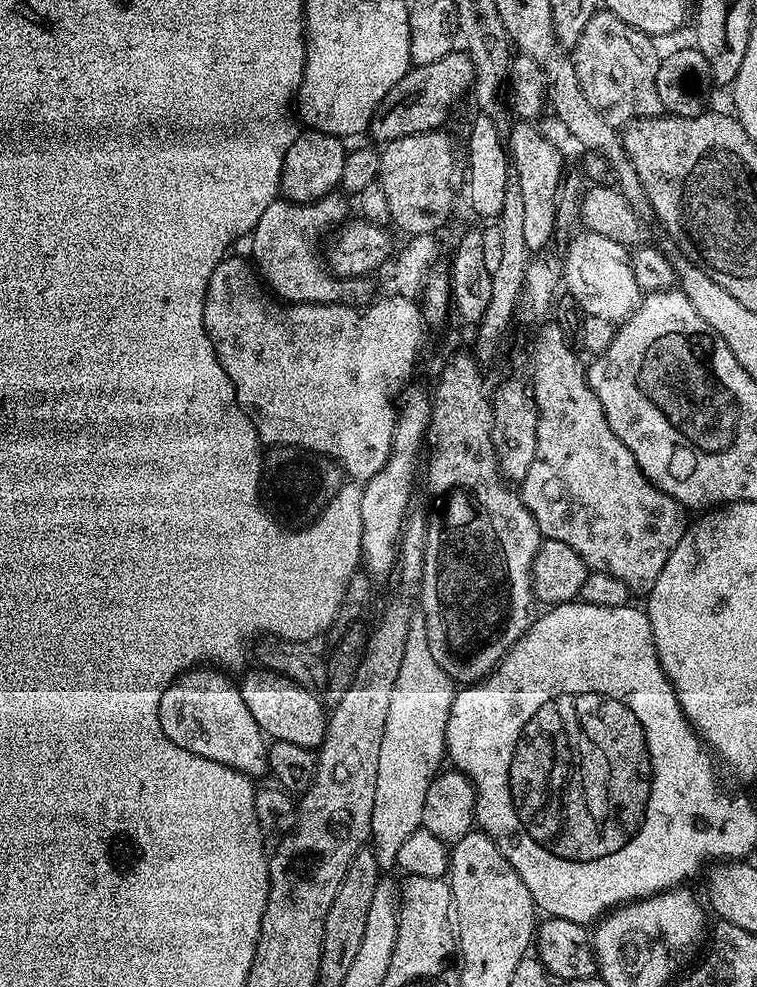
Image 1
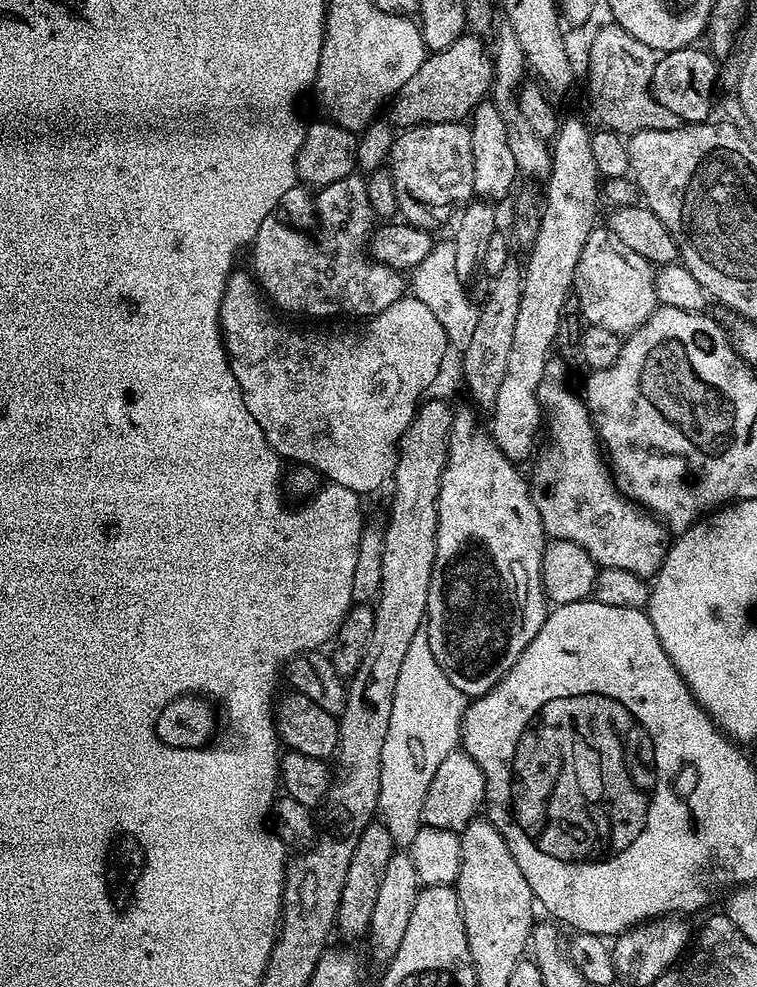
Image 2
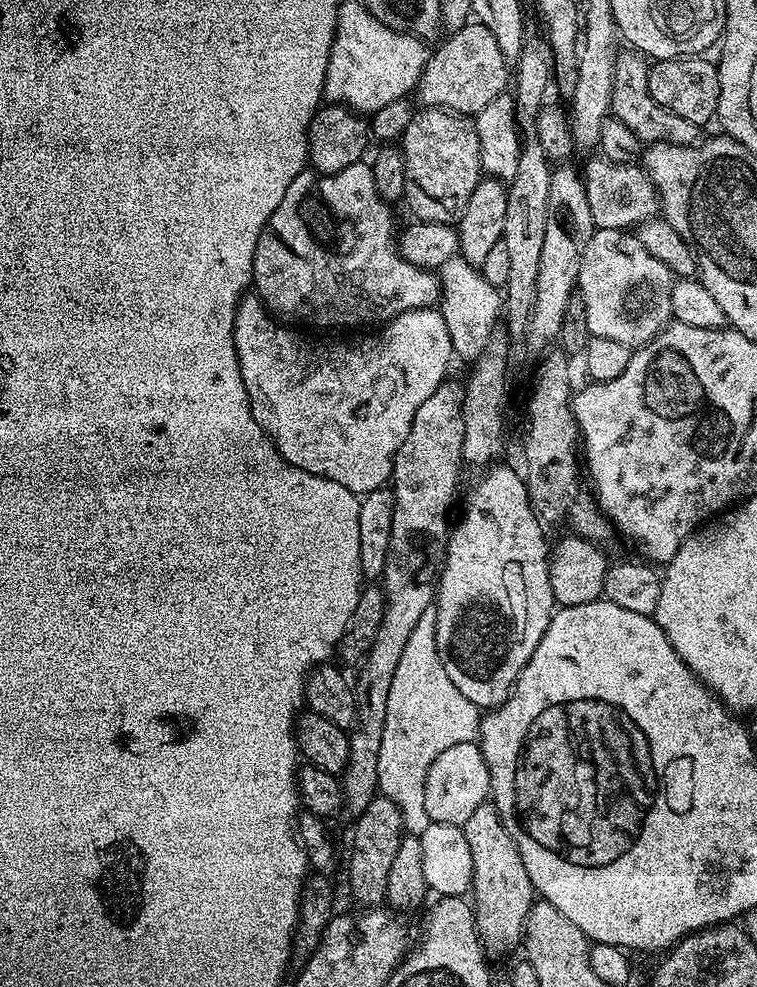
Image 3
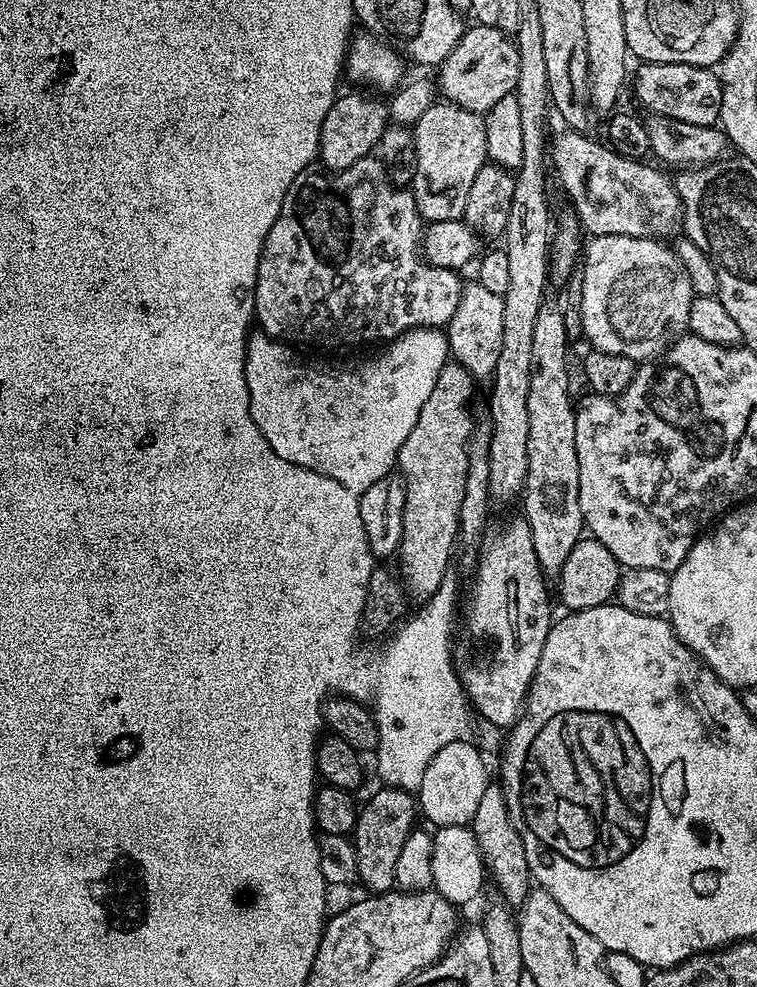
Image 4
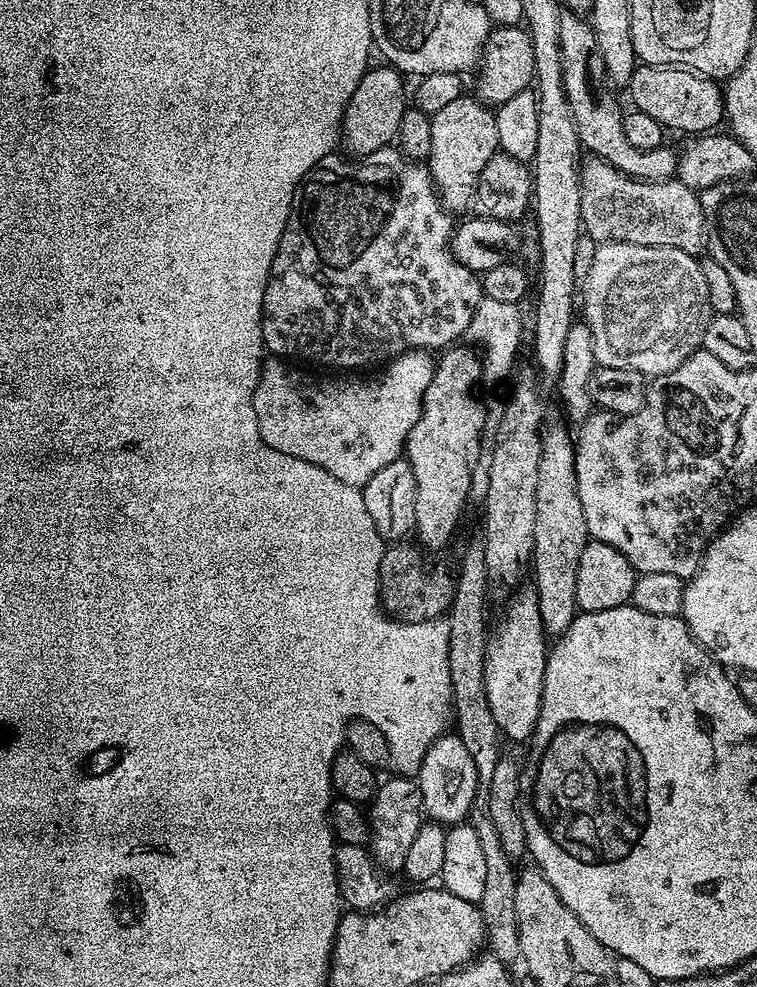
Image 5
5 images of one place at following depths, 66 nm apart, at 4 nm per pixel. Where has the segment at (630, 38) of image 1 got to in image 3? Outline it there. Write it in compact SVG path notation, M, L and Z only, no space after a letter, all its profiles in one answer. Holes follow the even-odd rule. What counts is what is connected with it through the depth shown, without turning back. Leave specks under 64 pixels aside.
M621 51L616 58L616 73L612 83L611 115L619 118L626 126L630 126L630 130L634 130L634 134L638 134L638 138L645 145L697 143L702 136L701 125L686 122L686 118L678 118L678 114L670 114L670 110L658 106L654 102L654 98L650 98L648 89L649 61L635 51L627 51Z

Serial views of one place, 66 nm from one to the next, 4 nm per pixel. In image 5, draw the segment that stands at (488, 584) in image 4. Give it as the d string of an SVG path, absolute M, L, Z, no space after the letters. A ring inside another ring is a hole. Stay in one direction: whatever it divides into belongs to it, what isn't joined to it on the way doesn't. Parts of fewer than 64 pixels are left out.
M528 586L516 596L516 601L512 604L512 616L508 616L500 624L500 632L491 633L487 641L485 650L485 696L489 702L490 711L494 716L494 722L505 737L512 740L531 741L532 732L536 729L536 723L540 717L540 707L542 706L542 690L544 689L544 671L550 651L546 643L546 633L542 626L542 618L538 610L538 598L535 587Z

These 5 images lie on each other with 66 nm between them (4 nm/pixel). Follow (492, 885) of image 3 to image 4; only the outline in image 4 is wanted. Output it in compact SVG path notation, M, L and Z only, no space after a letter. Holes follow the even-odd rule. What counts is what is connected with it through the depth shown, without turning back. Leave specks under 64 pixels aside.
M489 782L486 786L486 790L482 793L482 802L478 802L478 810L474 810L474 818L472 819L470 829L477 840L478 850L481 852L481 858L484 860L484 867L490 873L491 883L492 880L496 883L496 888L501 892L499 895L504 903L509 906L521 905L530 891L530 873L528 863L526 862L526 850L522 846L522 838L518 834L518 830L514 830L510 820L510 810L506 810L504 790L499 783Z

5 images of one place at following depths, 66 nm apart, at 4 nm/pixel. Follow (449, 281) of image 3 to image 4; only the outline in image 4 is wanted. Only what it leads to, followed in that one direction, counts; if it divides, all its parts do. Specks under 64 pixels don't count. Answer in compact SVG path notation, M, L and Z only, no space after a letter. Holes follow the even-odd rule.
M477 282L468 283L461 291L459 309L447 325L448 349L451 357L480 381L489 379L495 370L500 356L503 336L502 319L504 315L503 297L489 292Z

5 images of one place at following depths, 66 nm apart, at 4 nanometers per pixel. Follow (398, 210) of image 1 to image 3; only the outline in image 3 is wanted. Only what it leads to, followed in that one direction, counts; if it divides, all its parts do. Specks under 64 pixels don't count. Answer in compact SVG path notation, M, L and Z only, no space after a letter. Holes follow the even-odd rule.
M424 108L402 128L402 151L406 162L406 190L403 199L417 221L434 220L455 225L459 221L474 186L482 179L478 134L469 117L445 112L443 108Z

